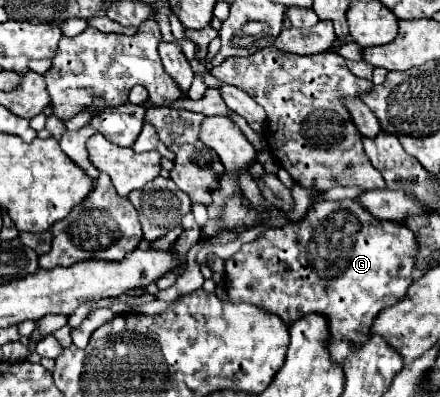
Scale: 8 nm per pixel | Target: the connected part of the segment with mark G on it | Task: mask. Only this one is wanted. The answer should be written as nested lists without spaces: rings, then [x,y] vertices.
[[[322,200],[314,204],[314,210],[310,210],[310,214],[298,222],[298,226],[286,224],[280,228],[270,228],[254,242],[244,244],[232,258],[228,258],[224,262],[226,292],[230,302],[248,302],[260,306],[268,312],[278,314],[286,324],[296,322],[304,312],[326,314],[330,320],[330,356],[336,362],[344,362],[354,350],[358,350],[358,346],[364,346],[364,342],[368,342],[378,312],[406,296],[406,290],[412,284],[416,254],[416,236],[404,224],[374,218],[356,200]]]

